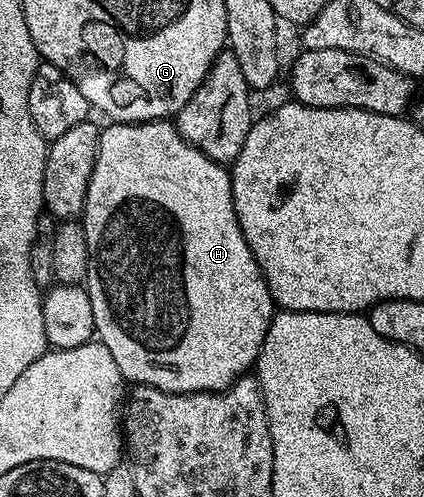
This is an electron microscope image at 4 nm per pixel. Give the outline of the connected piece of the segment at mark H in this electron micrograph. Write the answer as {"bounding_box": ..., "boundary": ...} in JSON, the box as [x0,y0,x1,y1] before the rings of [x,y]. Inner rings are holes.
{"bounding_box":[80,120,276,393],"boundary":[[[169,120],[110,123],[107,126],[98,134],[96,164],[86,192],[86,205],[80,214],[80,224],[86,233],[90,256],[86,264],[84,288],[92,303],[97,340],[108,347],[108,351],[112,351],[112,359],[116,359],[116,367],[120,367],[123,378],[127,382],[134,381],[130,383],[135,386],[150,385],[165,393],[220,393],[255,368],[264,335],[268,335],[268,327],[276,312],[270,288],[252,255],[250,244],[238,226],[229,172],[219,162],[205,157],[199,149],[192,148],[179,136],[177,128]]]}

